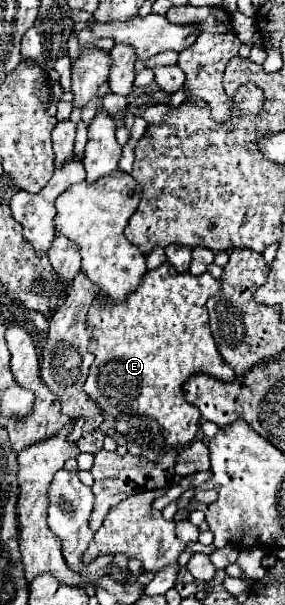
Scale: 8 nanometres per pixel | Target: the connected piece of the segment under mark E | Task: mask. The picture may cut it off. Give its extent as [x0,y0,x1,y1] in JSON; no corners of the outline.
[84,262,234,460]

